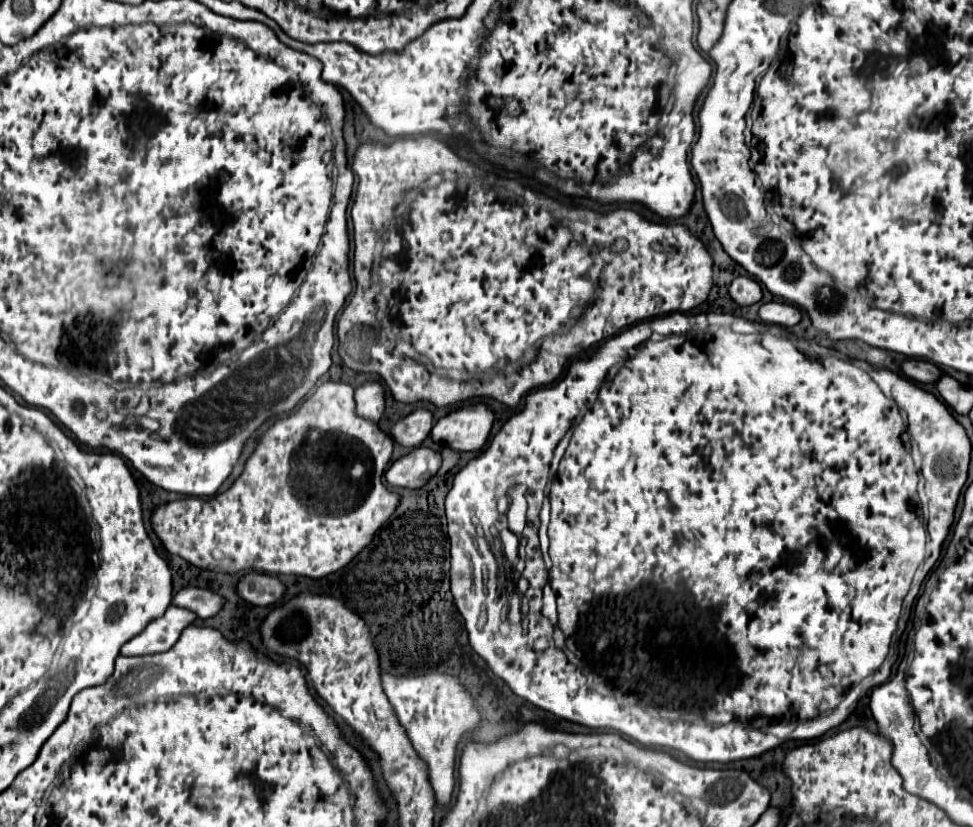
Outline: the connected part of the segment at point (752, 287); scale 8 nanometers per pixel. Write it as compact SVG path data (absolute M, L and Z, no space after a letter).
M739 276L731 282L729 294L739 306L751 306L761 300L761 286L757 280L749 276Z

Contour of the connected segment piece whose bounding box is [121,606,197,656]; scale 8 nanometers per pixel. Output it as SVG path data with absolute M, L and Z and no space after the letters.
M169 606L161 618L151 620L151 624L147 624L147 628L141 634L131 638L121 648L121 654L143 656L143 654L165 652L177 642L177 636L183 632L183 628L187 628L195 618L197 616L185 608Z

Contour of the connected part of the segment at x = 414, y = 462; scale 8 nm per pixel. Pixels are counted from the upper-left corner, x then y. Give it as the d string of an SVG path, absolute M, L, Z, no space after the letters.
M415 448L407 456L399 458L385 472L385 480L397 488L417 490L427 484L441 466L441 456L429 448Z

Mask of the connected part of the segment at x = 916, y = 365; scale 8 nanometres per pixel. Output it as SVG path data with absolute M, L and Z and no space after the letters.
M905 360L901 362L901 372L917 382L935 382L941 376L941 370L935 364L927 364L923 360Z

